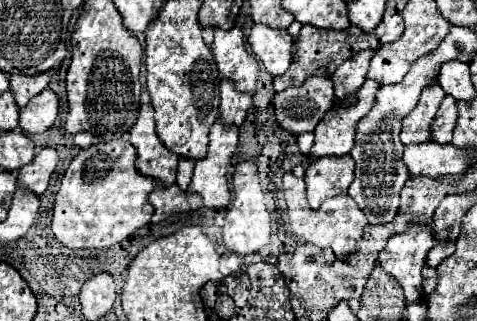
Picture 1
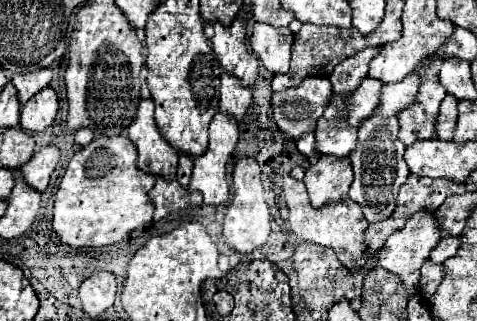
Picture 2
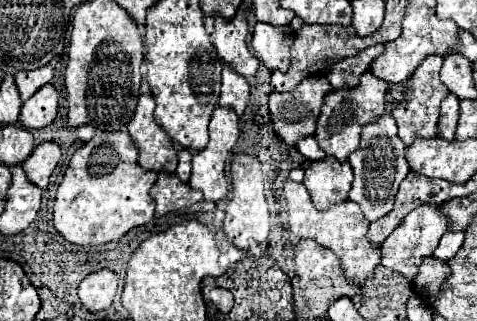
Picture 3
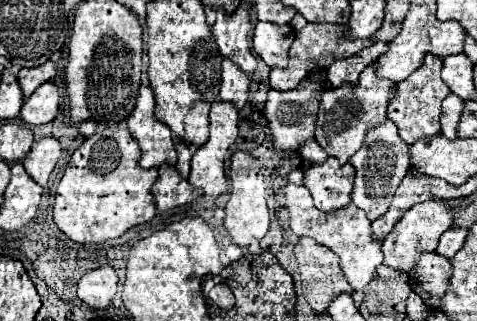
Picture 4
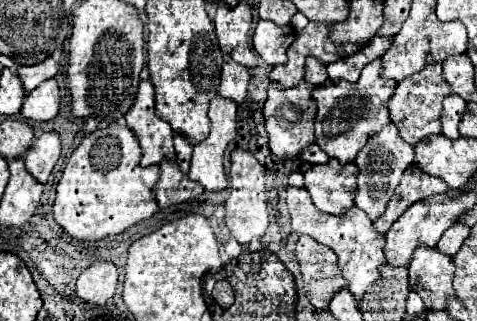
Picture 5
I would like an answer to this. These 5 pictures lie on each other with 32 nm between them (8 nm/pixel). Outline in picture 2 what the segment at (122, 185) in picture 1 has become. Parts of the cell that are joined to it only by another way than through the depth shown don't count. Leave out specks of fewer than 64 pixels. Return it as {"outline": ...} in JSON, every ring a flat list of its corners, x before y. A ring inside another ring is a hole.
{"outline":[[124,136,96,138,74,154,54,196,52,230,64,244,72,248,110,246,152,220,154,206,148,192,154,188,156,176,140,172,136,158,136,146]]}

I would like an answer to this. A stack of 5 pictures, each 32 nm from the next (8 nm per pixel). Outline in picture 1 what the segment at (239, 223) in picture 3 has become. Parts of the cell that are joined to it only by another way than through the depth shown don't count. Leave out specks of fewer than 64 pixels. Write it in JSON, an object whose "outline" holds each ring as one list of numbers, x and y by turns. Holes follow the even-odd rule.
{"outline":[[240,162,236,166,232,186,234,186,234,200,232,200,232,206,226,212,224,228,222,228,224,246,226,246,228,252,238,254,238,256,256,254,270,242,270,214,268,214,266,204,264,204,264,194,262,194,262,188,260,188,256,164]]}

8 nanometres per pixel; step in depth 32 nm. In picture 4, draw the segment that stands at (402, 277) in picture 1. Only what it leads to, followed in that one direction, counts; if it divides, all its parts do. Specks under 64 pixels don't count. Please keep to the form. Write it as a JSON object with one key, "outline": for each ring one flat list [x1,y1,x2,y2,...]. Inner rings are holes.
{"outline":[[430,200,430,202,422,202,414,208,410,208,382,242,384,266,410,274,412,268,416,266,416,260,420,258,420,252,434,252,440,236,452,224,452,210,446,204,448,204,448,200]]}

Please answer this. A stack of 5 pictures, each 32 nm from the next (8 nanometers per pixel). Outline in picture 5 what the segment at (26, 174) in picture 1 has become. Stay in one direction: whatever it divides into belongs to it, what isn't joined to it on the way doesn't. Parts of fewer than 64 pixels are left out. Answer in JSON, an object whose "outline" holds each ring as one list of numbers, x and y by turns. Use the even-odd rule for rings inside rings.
{"outline":[[46,132,38,140,34,140,28,154,24,156,24,164,26,164,26,170,40,184,46,184,58,158,60,158,60,138,56,132]]}

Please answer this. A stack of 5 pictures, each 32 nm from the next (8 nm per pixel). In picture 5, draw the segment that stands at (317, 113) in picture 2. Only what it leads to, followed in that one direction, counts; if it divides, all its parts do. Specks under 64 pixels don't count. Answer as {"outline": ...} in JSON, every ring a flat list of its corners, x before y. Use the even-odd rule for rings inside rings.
{"outline":[[302,80,294,88,278,88,276,84,268,86,268,100,264,104,266,130,270,136,270,150,278,158,298,158,300,152,314,142,314,118,316,102,312,100,312,90,316,86]]}

